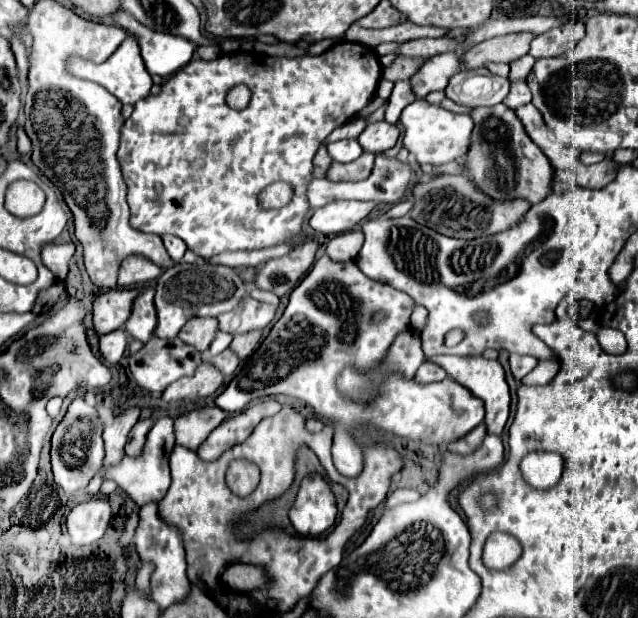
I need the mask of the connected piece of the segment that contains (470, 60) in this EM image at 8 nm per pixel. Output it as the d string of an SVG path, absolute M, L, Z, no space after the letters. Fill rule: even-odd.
M507 34L507 36L483 40L475 46L471 46L471 50L467 50L467 54L463 54L463 68L467 68L467 70L483 68L489 62L509 64L529 52L531 40L533 40L533 34Z

